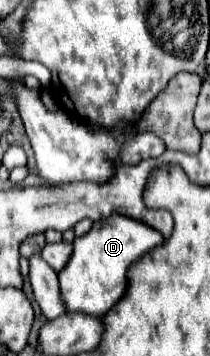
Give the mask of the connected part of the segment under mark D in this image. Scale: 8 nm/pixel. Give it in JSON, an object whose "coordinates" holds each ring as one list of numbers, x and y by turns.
{"coordinates":[[120,214,106,218,102,224,96,224,86,236,76,238,72,258,58,274,62,284,62,300,68,306,66,310,104,316,124,296,128,288,128,268,162,242,164,238,158,230]]}

